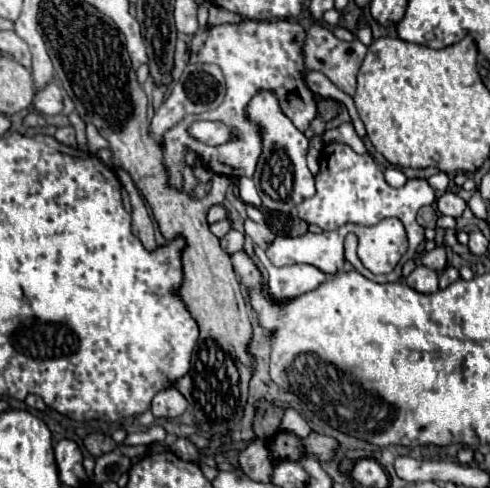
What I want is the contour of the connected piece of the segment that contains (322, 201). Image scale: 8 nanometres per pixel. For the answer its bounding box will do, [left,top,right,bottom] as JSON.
[296,143,436,283]

